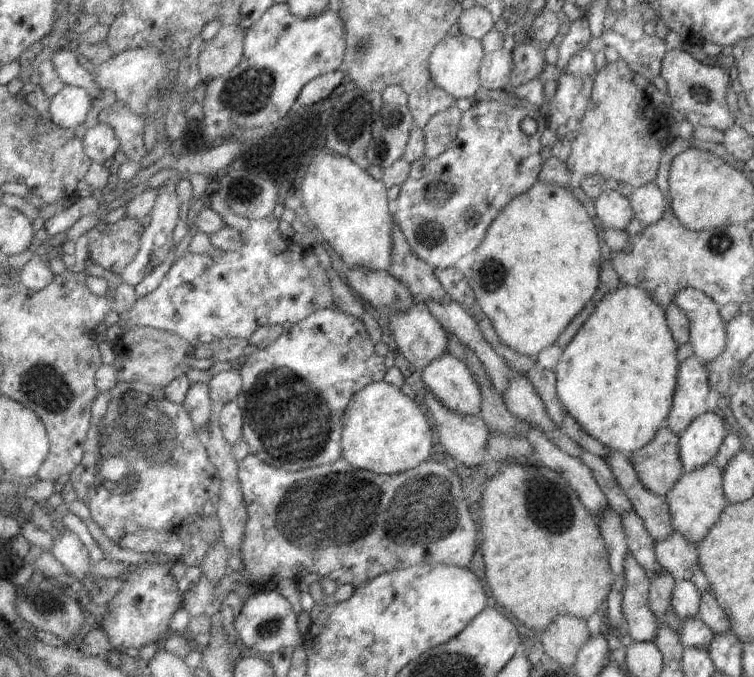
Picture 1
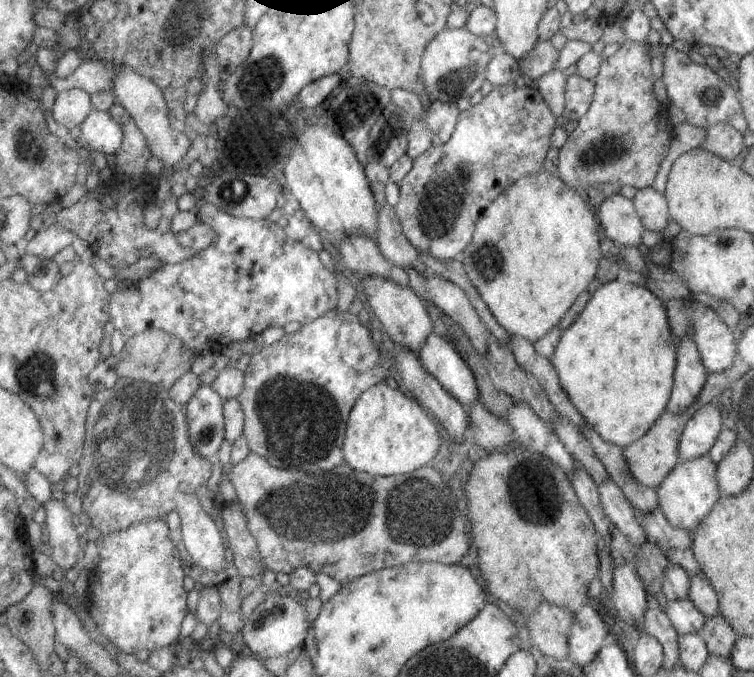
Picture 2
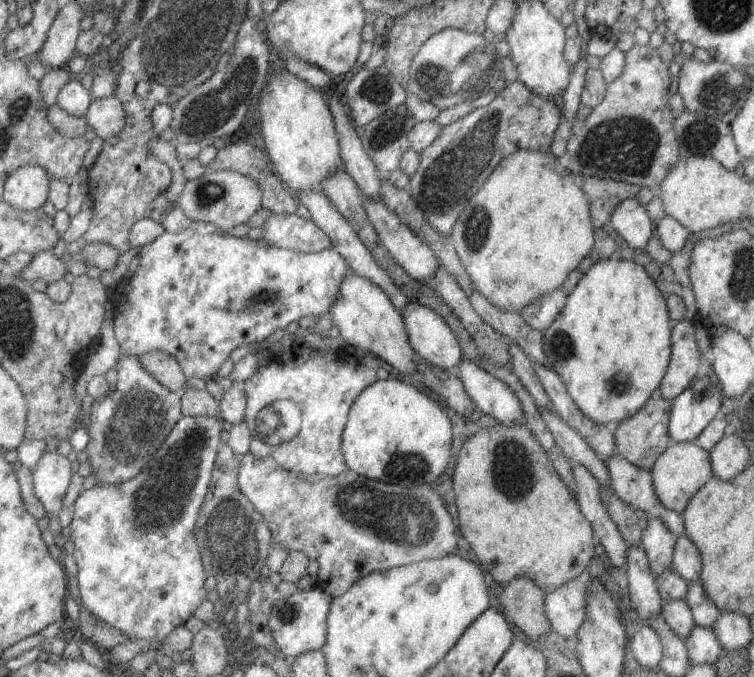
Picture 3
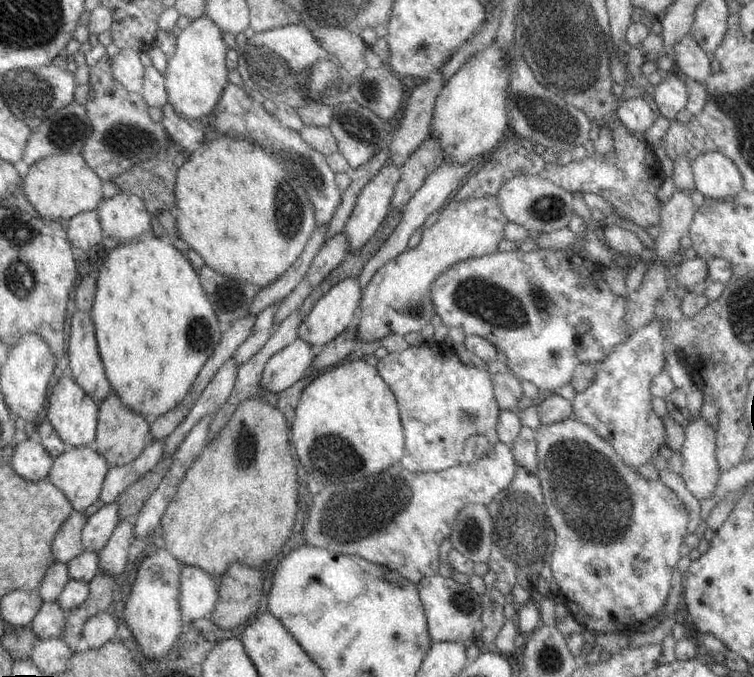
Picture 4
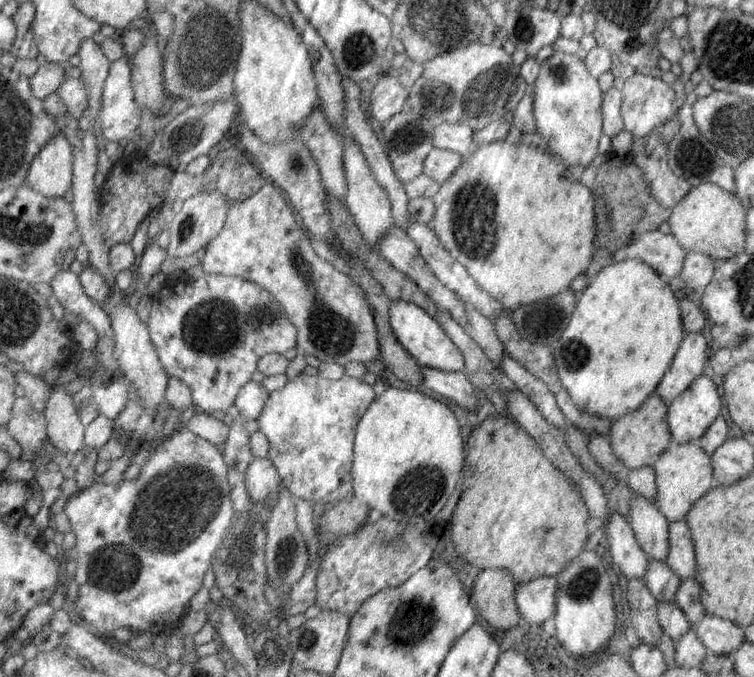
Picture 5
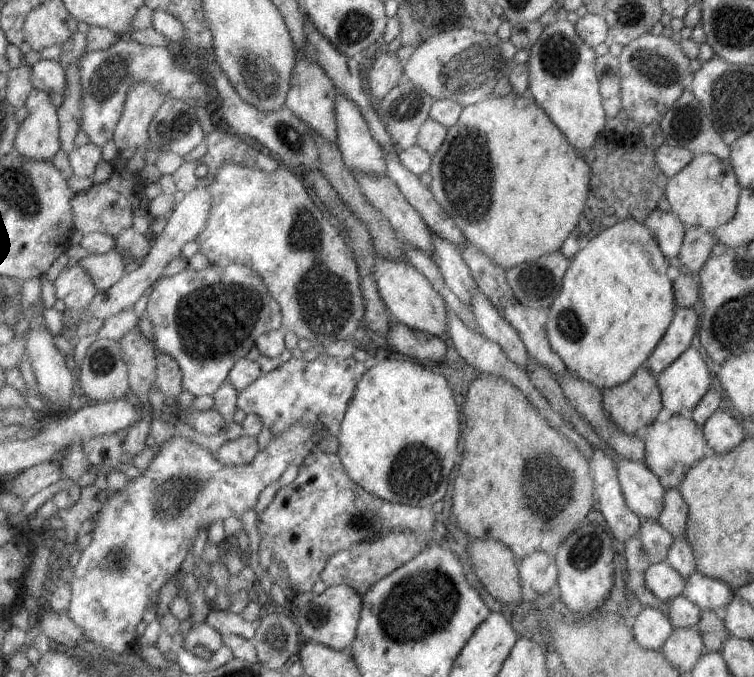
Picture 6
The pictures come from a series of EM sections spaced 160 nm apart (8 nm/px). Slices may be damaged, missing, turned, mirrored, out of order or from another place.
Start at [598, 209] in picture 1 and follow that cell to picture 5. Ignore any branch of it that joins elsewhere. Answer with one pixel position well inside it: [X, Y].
[659, 250]

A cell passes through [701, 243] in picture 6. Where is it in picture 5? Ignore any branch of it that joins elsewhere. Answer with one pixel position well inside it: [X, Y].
[697, 268]

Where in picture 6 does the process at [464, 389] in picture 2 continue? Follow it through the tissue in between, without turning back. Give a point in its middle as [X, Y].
[411, 301]

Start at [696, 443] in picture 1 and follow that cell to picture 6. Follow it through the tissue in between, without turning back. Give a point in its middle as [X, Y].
[682, 386]

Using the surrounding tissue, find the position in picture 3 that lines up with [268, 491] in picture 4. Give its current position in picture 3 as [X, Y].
[482, 499]

